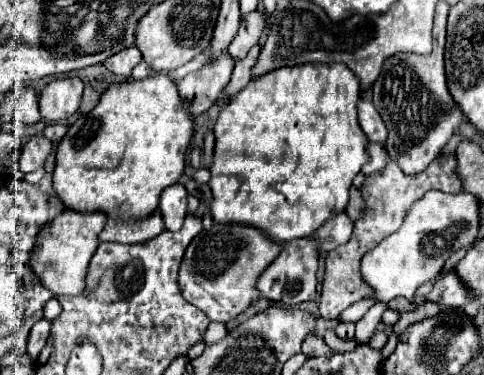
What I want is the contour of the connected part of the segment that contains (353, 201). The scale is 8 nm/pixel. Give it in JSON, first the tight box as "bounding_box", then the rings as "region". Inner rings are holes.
{"bounding_box":[348,187,364,221],"region":[[[352,187],[352,191],[350,191],[350,201],[348,201],[348,215],[356,221],[356,219],[360,219],[360,211],[362,211],[362,205],[364,205],[364,197],[360,195],[360,189],[356,189],[356,187]]]}

